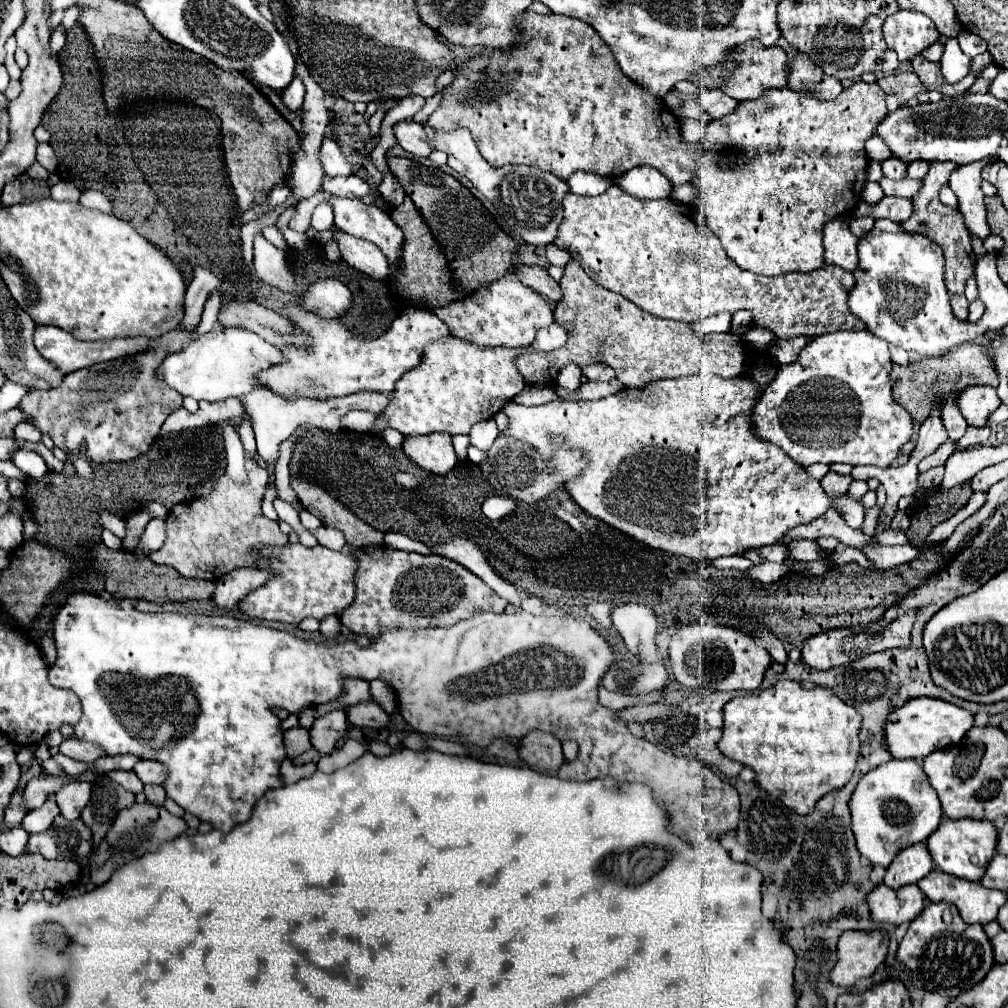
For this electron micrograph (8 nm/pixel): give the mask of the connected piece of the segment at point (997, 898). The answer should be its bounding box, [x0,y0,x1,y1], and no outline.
[918,870,1006,924]

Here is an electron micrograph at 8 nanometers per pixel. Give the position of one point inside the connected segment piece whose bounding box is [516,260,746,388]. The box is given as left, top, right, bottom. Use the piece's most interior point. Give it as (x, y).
(641, 348)

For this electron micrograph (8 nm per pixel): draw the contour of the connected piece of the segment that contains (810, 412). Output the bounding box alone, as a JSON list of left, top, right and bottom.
[752,330,914,468]

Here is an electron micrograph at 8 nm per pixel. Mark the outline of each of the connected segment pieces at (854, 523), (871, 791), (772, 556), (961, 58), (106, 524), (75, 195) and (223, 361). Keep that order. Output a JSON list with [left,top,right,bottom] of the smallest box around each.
[[832,494,866,528],[850,760,942,866],[756,544,788,564],[940,38,972,84],[101,512,126,538],[50,180,80,202],[158,326,280,402]]

